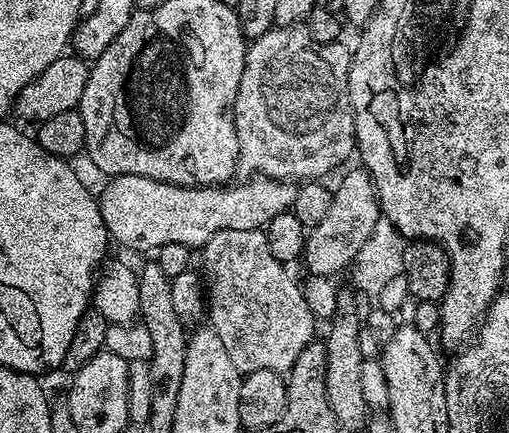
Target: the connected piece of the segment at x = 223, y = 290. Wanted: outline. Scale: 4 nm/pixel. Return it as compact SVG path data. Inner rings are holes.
M263 229L217 231L202 246L205 273L205 313L210 328L225 347L241 375L264 369L286 374L297 355L316 340L317 318L305 301L300 282L287 274L288 266L273 259Z

